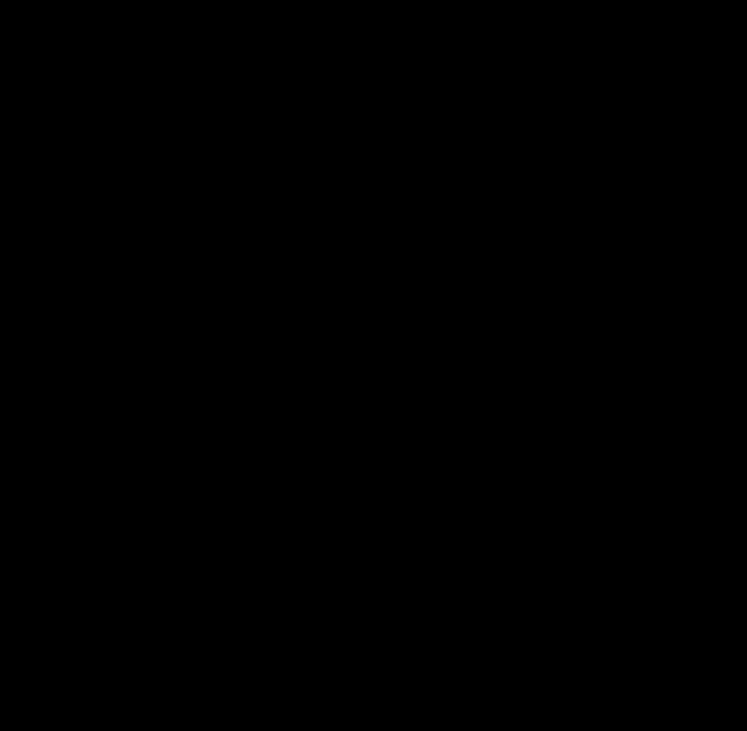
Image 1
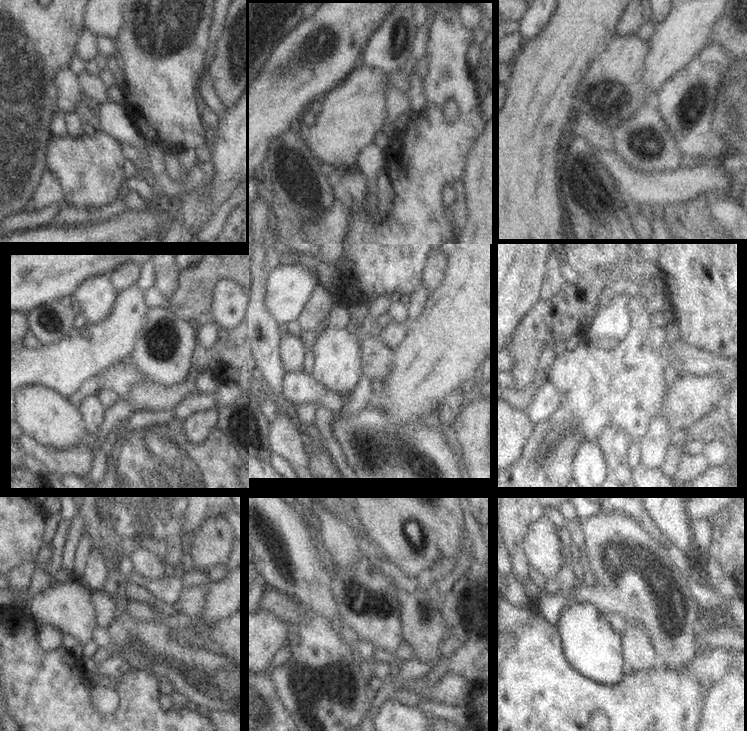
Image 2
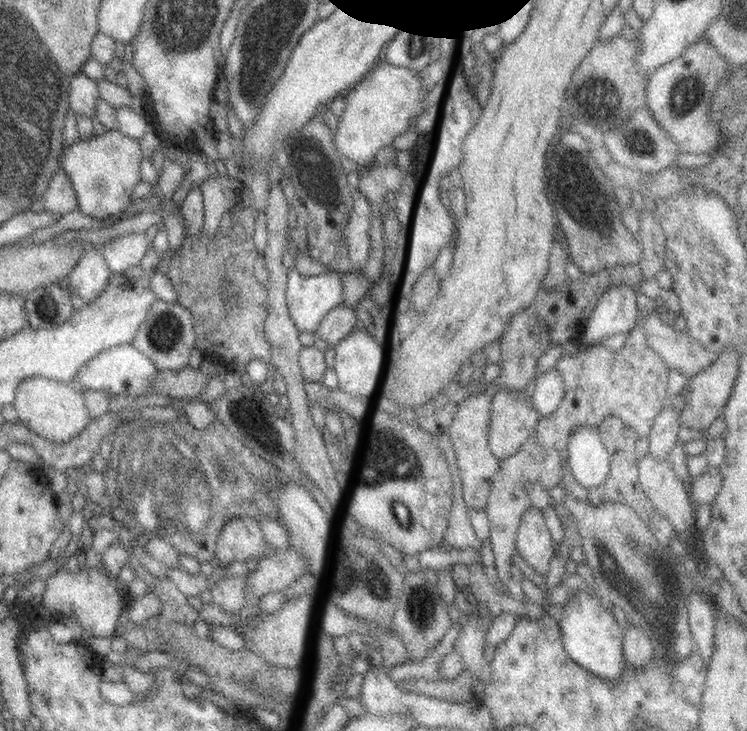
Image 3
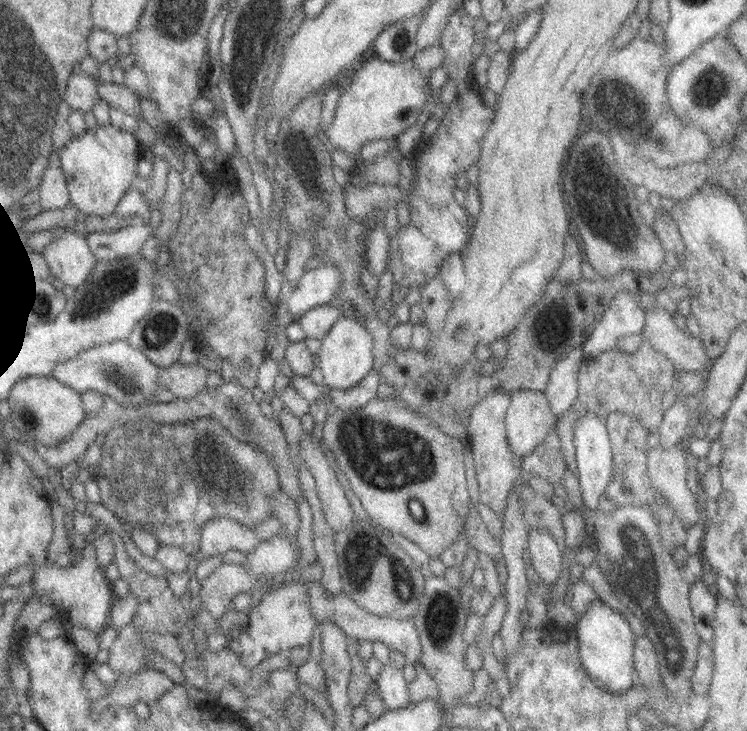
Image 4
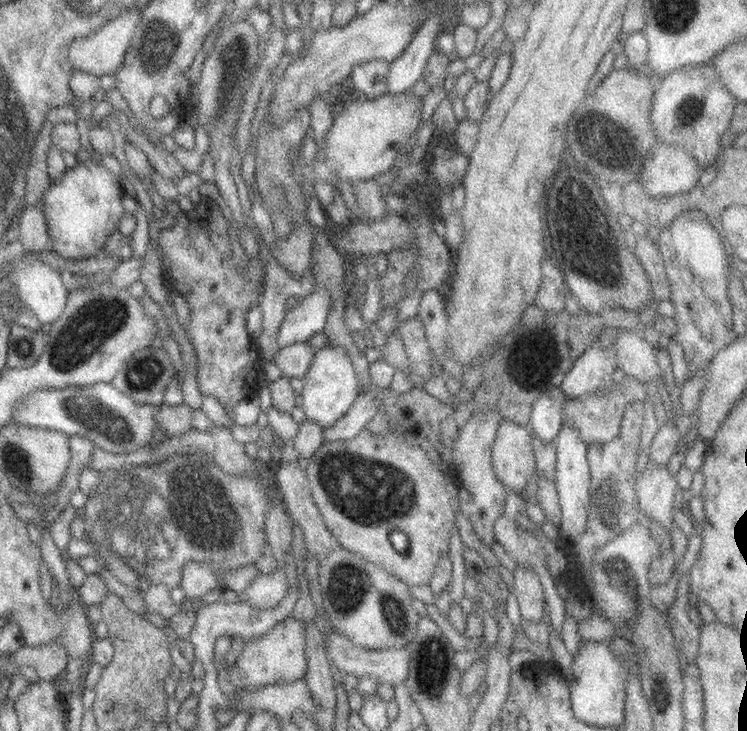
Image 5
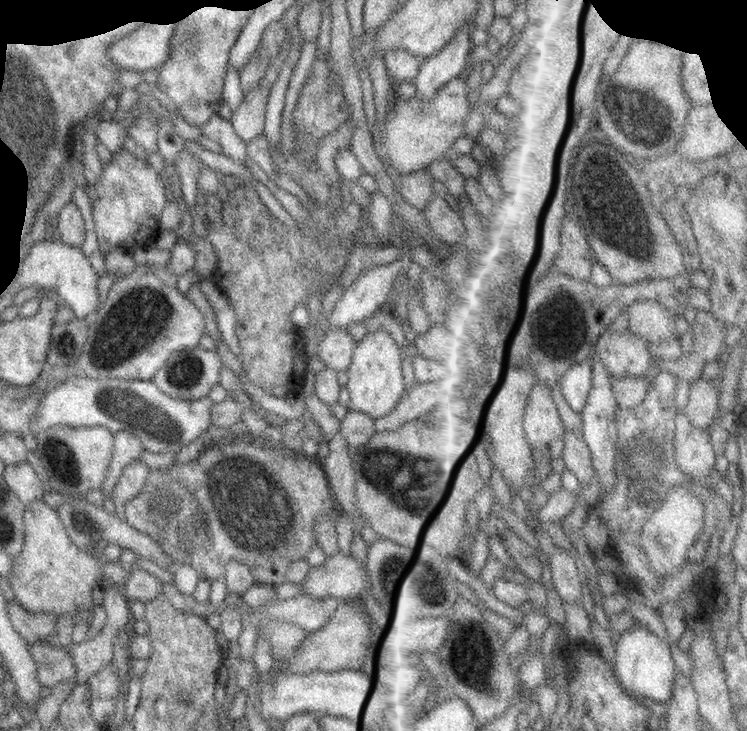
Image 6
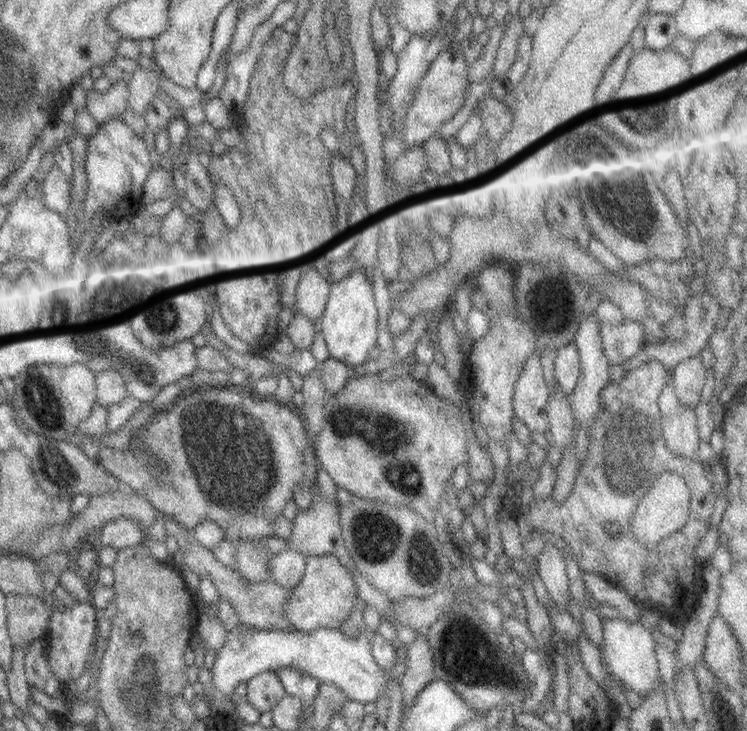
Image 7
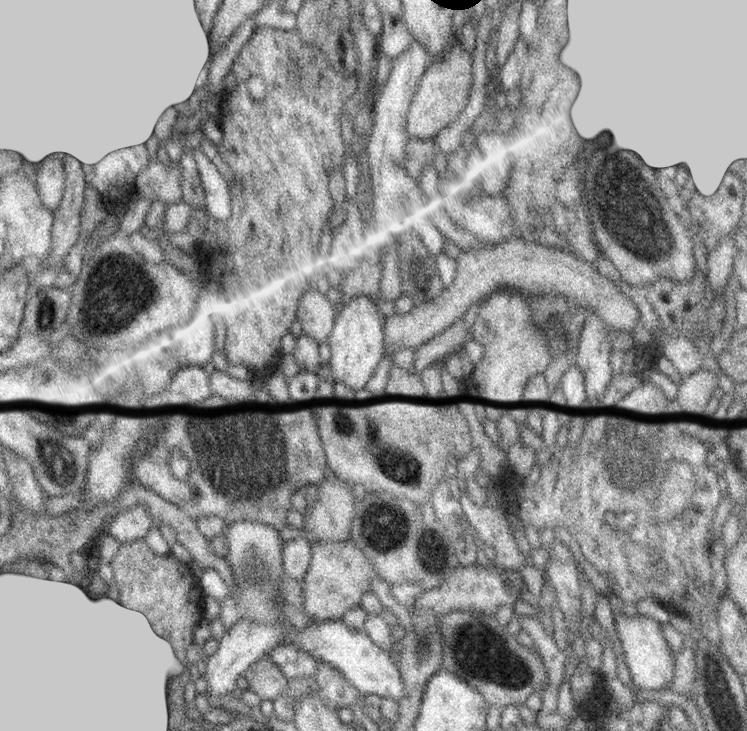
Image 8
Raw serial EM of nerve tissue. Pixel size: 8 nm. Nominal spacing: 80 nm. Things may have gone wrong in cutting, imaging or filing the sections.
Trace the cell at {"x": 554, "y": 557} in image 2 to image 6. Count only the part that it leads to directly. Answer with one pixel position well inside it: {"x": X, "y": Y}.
{"x": 565, "y": 578}

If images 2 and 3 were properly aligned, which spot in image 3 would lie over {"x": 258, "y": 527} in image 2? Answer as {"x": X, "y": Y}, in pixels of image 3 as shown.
{"x": 286, "y": 521}

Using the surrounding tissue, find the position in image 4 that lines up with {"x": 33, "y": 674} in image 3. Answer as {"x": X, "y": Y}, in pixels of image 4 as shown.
{"x": 28, "y": 673}

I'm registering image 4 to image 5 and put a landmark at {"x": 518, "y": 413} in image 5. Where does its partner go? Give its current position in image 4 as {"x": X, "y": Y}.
{"x": 536, "y": 378}

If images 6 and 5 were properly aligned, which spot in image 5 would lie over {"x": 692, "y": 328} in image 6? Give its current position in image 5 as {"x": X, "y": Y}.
{"x": 663, "y": 358}

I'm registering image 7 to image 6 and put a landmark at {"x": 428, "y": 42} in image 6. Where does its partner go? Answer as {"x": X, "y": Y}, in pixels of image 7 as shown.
{"x": 413, "y": 19}

